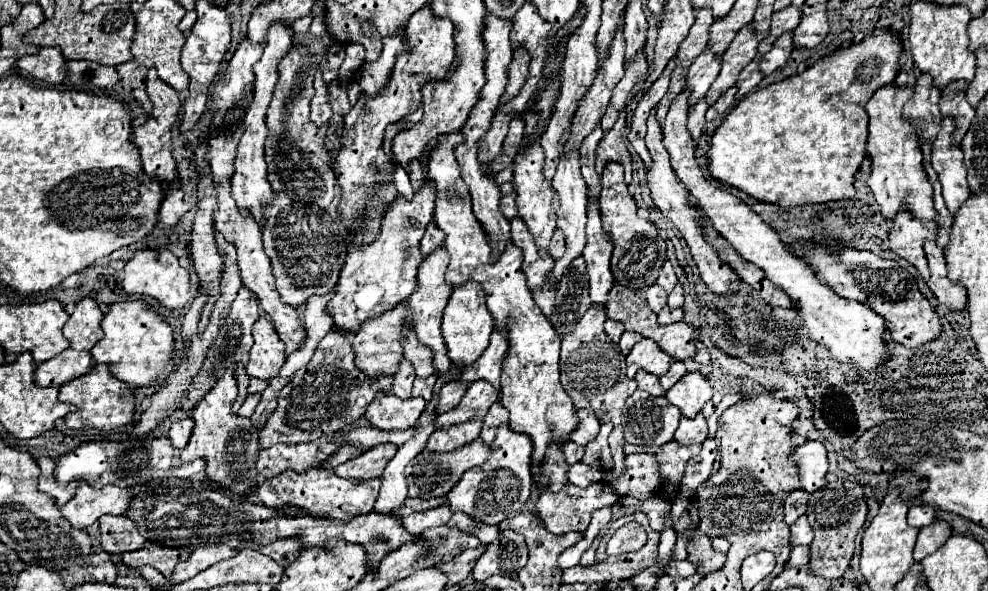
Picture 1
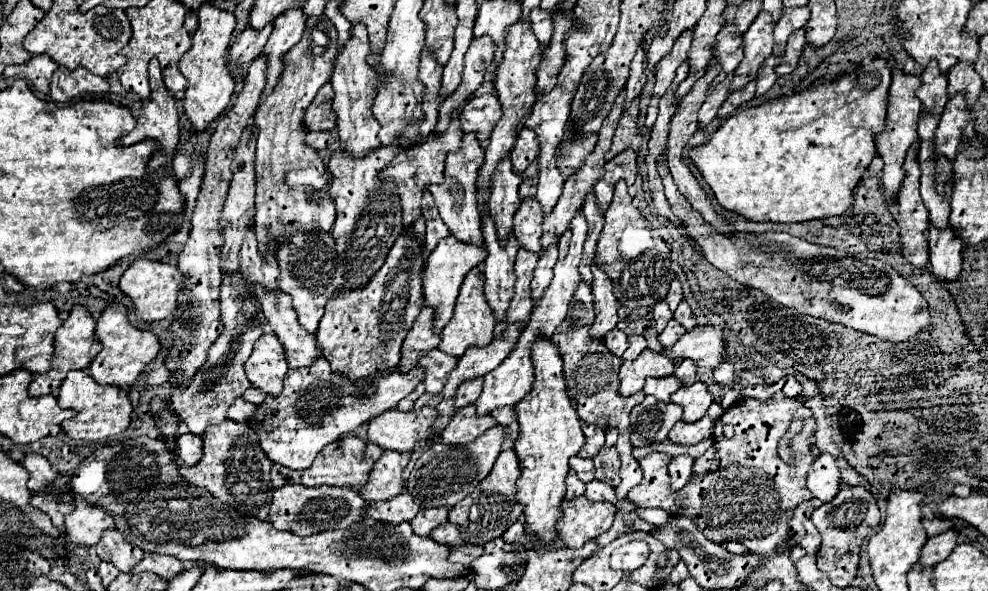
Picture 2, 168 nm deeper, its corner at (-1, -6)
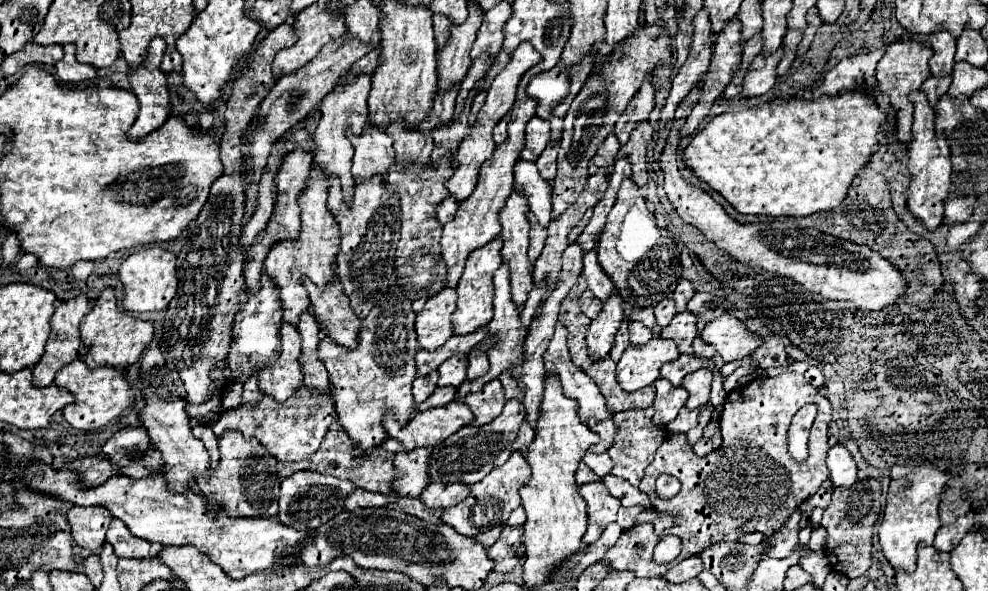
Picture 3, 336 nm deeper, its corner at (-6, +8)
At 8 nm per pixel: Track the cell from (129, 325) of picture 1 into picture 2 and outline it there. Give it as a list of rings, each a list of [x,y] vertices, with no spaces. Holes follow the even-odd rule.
[[[122,303],[110,305],[104,309],[102,317],[98,319],[96,325],[96,337],[102,343],[102,351],[96,355],[96,359],[90,363],[88,373],[92,379],[100,385],[118,385],[118,387],[130,387],[136,383],[140,373],[148,363],[156,359],[160,353],[160,341],[152,331],[142,331],[134,327],[128,321],[128,309]]]

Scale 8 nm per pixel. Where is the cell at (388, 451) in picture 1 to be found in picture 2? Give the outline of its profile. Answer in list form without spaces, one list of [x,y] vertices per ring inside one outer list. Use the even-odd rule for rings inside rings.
[[[384,451],[372,465],[368,481],[358,489],[366,501],[392,499],[402,493],[402,469],[408,465],[410,455],[400,451]]]

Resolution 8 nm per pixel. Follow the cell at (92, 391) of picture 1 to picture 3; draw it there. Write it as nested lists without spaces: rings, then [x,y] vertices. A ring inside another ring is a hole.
[[[77,359],[77,361],[65,365],[57,373],[55,385],[65,387],[73,393],[75,401],[63,409],[63,417],[71,427],[81,429],[81,431],[93,431],[93,429],[107,425],[111,419],[121,415],[133,403],[133,393],[129,389],[129,383],[125,381],[123,373],[109,365],[89,369],[81,359]]]

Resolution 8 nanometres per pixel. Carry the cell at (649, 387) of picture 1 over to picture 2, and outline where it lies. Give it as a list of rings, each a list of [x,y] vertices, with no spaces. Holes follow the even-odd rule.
[[[648,377],[646,379],[646,385],[644,385],[644,393],[646,395],[654,395],[656,399],[664,401],[664,403],[670,403],[670,395],[674,391],[678,391],[682,387],[682,383],[676,379],[676,377],[662,377],[662,379],[654,379],[654,377]]]

